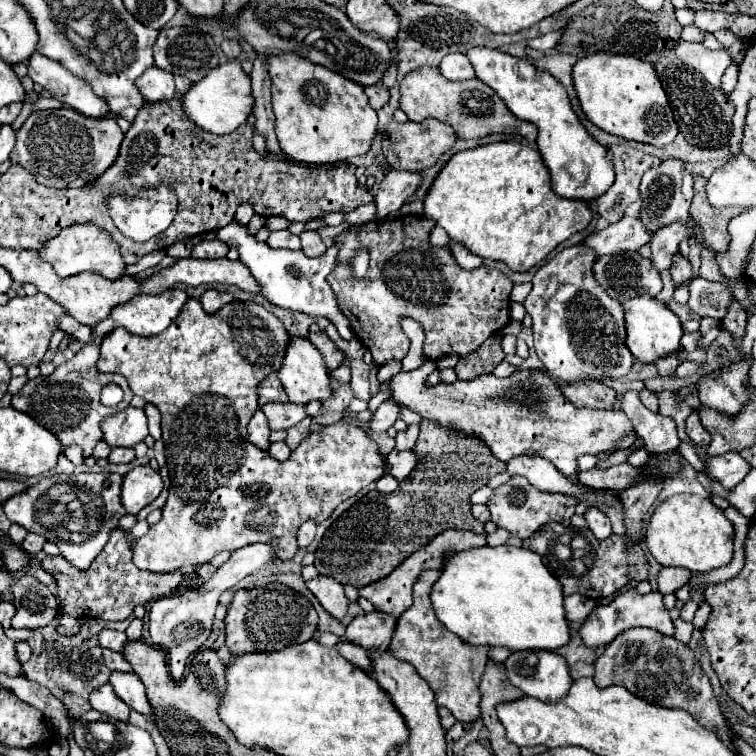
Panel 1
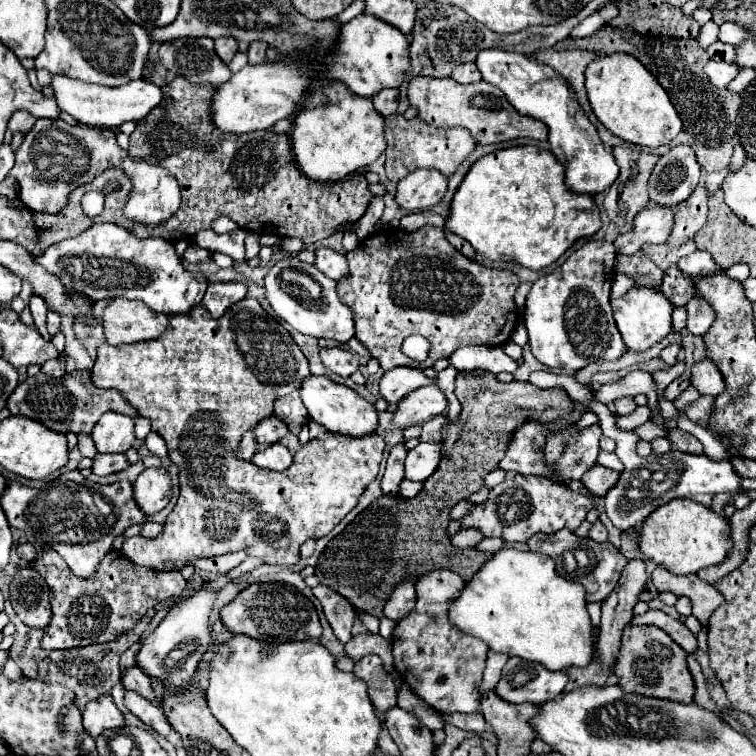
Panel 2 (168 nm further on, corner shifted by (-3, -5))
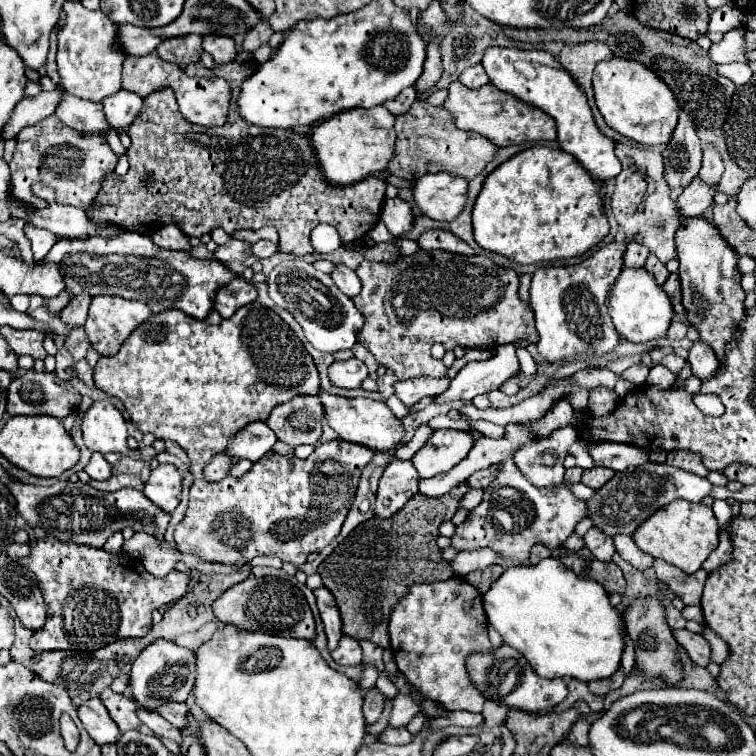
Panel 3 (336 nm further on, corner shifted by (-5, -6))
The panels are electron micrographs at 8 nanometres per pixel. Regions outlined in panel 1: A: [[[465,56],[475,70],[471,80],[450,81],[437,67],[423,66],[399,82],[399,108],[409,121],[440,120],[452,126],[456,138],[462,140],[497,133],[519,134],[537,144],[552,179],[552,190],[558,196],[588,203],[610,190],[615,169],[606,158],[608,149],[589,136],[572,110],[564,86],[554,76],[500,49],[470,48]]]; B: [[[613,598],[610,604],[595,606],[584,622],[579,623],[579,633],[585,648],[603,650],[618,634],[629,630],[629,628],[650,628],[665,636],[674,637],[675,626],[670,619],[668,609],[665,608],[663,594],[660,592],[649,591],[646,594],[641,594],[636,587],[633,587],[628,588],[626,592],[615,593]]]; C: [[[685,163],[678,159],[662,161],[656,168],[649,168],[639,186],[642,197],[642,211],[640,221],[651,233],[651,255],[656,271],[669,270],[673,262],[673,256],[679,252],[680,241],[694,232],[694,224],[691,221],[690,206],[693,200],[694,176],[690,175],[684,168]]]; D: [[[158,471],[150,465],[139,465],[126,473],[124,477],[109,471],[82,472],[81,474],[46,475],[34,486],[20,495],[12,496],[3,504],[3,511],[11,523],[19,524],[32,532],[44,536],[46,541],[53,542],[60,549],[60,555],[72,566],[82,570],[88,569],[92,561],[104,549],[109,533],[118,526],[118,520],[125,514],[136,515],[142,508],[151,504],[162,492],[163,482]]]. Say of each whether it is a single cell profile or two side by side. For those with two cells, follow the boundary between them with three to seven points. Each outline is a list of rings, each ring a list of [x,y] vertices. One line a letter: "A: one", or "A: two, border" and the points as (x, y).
A: two, border (475, 77), (483, 81), (515, 115), (530, 121), (535, 126), (537, 130), (535, 141)
B: one
C: two, border (690, 234), (684, 223), (675, 222), (662, 227), (651, 235)
D: two, border (123, 477), (120, 484), (120, 502), (127, 513)

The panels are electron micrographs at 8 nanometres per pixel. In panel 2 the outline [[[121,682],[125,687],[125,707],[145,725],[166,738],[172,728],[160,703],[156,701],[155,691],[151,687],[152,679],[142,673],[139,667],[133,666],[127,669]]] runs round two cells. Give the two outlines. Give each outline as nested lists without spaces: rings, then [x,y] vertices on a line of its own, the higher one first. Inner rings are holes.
[[[133,666],[127,669],[125,676],[121,678],[125,690],[132,691],[147,701],[156,702],[156,695],[151,687],[152,679],[139,670],[139,667]]]
[[[125,690],[124,694],[125,707],[133,715],[138,717],[145,725],[151,727],[153,731],[157,731],[164,738],[169,735],[172,728],[159,702],[147,701],[144,697],[140,697],[140,695],[128,690]]]

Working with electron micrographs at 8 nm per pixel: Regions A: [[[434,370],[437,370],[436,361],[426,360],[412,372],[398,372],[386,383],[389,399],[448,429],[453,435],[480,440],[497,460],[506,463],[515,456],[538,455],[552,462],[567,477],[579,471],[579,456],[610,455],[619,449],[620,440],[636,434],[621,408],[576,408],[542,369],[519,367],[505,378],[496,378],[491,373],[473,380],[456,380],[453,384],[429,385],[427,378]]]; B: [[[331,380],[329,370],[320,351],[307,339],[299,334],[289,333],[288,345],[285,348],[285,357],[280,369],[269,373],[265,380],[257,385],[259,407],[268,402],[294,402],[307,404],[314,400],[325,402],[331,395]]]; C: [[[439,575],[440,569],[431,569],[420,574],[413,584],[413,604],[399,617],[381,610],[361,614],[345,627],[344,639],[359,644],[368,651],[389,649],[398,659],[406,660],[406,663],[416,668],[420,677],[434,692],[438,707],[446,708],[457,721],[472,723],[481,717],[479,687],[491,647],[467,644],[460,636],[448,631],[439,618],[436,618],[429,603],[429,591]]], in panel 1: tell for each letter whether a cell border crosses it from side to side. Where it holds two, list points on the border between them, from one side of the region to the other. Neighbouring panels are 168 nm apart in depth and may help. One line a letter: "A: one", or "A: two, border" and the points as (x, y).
A: one
B: two, border (277, 371), (277, 378), (289, 400)
C: two, border (398, 617), (391, 635), (389, 648)

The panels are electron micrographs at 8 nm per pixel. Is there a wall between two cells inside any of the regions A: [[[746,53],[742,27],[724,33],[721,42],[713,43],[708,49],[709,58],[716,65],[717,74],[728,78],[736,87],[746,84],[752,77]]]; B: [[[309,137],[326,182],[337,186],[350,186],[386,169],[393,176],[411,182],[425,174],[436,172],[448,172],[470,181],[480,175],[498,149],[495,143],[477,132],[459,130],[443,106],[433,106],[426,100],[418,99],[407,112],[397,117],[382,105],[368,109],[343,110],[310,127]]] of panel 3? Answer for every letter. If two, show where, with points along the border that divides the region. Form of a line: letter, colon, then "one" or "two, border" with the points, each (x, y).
A: two, border (747, 63), (727, 62), (716, 65)
B: two, border (396, 117), (393, 125), (395, 133), (394, 149), (393, 155), (387, 163), (388, 168)

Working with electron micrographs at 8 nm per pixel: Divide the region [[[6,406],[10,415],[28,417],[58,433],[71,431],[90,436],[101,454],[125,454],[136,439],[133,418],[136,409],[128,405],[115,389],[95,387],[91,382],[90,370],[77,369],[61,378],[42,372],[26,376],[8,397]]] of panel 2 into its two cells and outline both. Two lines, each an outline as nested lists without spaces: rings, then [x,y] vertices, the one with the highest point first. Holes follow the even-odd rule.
[[[74,370],[61,378],[51,377],[45,373],[37,373],[32,377],[26,376],[24,381],[17,384],[6,403],[10,415],[25,416],[43,423],[47,428],[58,433],[82,433],[90,436],[92,426],[99,418],[109,411],[135,417],[136,409],[124,401],[123,396],[115,389],[95,387],[91,382],[90,370]]]
[[[115,411],[104,413],[92,426],[90,439],[101,454],[125,454],[135,441],[134,418]]]

